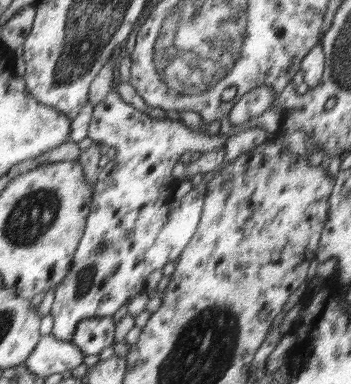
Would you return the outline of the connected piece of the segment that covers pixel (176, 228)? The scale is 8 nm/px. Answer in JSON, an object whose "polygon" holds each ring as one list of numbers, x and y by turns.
{"polygon":[[113,89,93,107,87,136,98,144,115,147,116,155,101,168,93,185,93,198,85,230,79,241,74,259,66,277,55,289,52,305,54,327,51,335,59,341,71,342,77,326,84,320,111,317,123,306,143,291,148,275,155,269,162,269,166,263,181,256,190,238,195,234,205,201,207,183,201,182,181,199,174,198,179,181,174,179,172,168,179,157,186,152,199,151,202,154,225,147,228,137,222,133,207,134,206,130,192,129,180,120,157,119,136,107,125,103]]}

